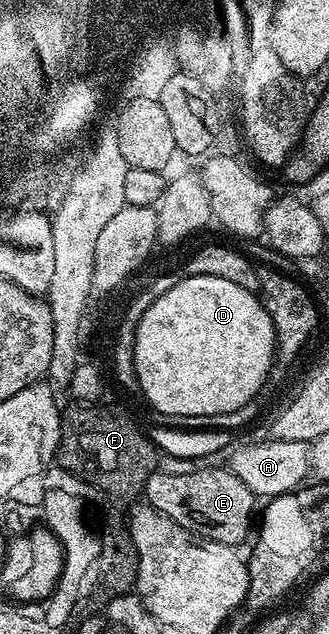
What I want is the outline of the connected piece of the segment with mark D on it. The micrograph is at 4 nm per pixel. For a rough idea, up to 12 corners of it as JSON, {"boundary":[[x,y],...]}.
{"boundary":[[181,279],[136,329],[160,414],[259,398],[275,362],[261,298]]}

